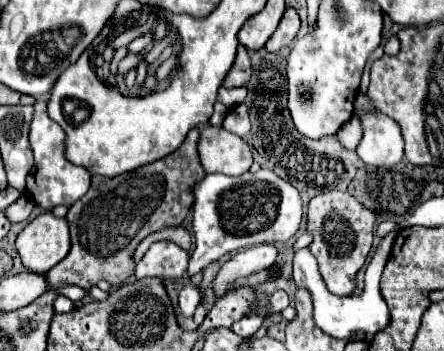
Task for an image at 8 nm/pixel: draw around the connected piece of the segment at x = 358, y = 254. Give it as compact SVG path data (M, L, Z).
M324 192L310 200L306 232L312 234L308 250L316 256L320 274L332 294L348 296L356 284L356 272L364 266L366 256L372 248L376 214L364 208L348 192Z

